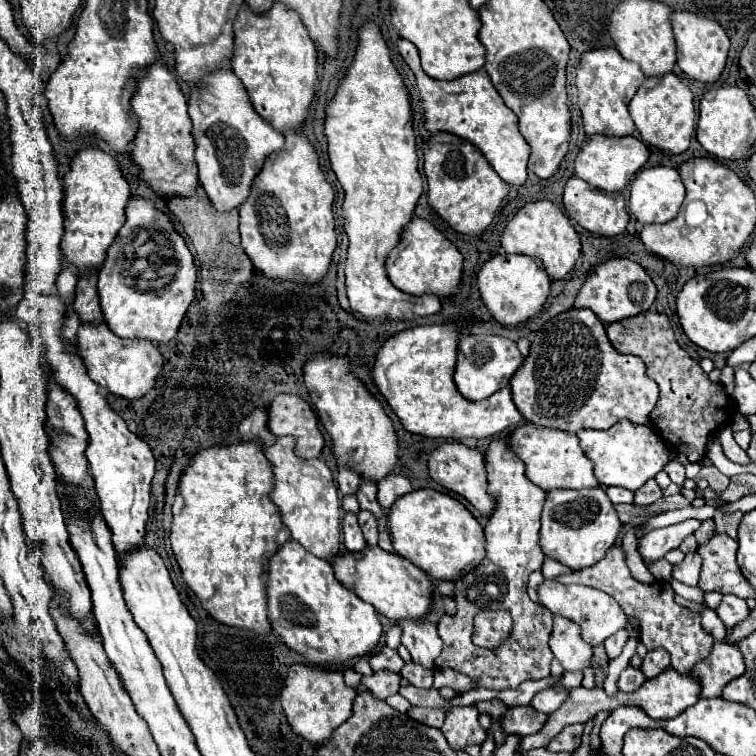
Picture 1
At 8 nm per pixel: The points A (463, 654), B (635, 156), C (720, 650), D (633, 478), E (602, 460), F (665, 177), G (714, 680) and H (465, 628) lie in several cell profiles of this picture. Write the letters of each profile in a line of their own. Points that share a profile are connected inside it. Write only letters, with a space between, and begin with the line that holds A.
A H
B
C G
D E
F

